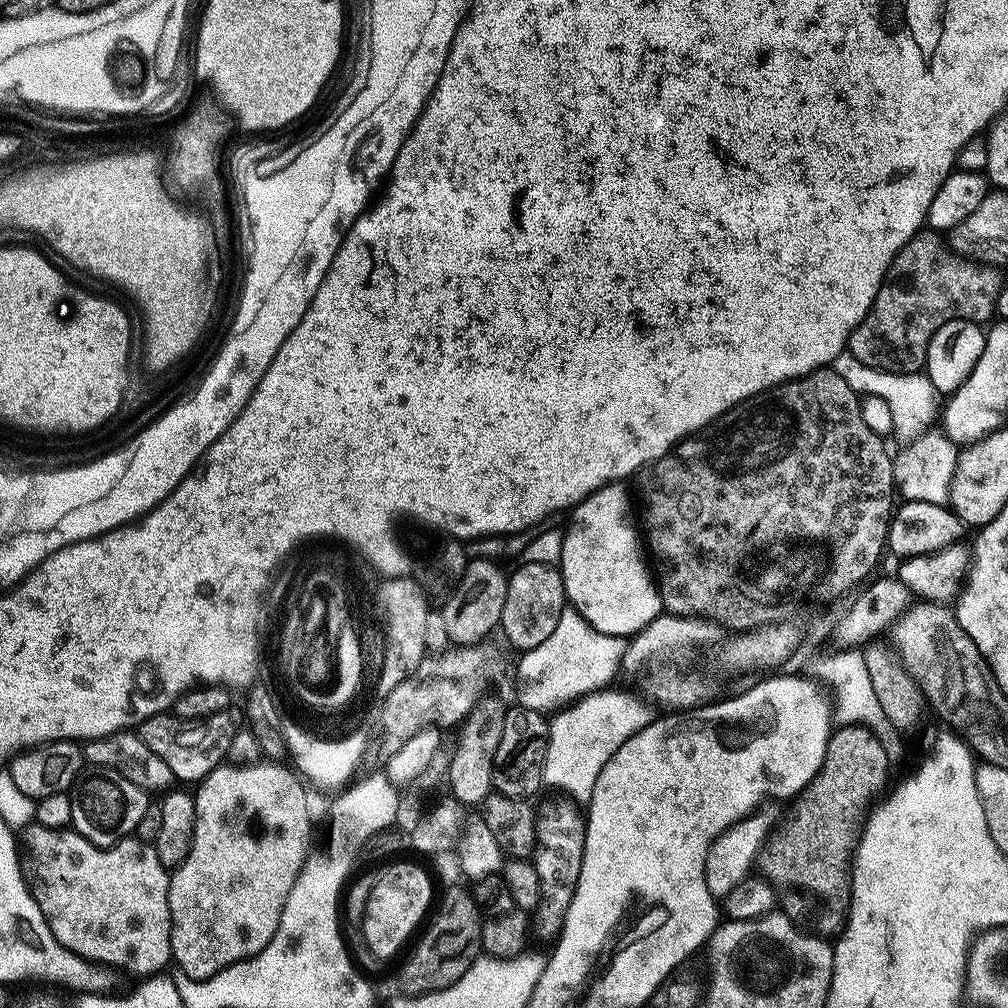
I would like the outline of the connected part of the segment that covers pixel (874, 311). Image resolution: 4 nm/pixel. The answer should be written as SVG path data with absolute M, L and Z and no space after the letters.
M928 234L913 236L910 243L904 245L892 259L888 273L884 275L884 285L878 290L872 308L861 324L855 328L846 341L847 351L865 369L879 370L881 373L919 373L926 362L928 343L938 328L948 320L991 321L996 310L996 295L1002 287L1002 281L995 276L987 264L978 264L975 260L966 260L946 247L939 235Z

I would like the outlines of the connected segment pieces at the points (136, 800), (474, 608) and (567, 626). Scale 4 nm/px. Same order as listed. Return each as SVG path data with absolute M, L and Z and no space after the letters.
M109 768L89 771L81 775L74 785L71 827L82 838L99 848L110 848L120 840L131 837L139 826L139 820L150 803L149 793L134 782L122 778Z
M492 558L469 559L464 577L451 589L449 598L442 604L446 620L446 630L449 641L453 645L481 643L492 631L500 628L502 606L506 606L506 590L508 589L507 571L499 568L497 561Z
M565 608L559 616L554 631L538 646L523 651L516 666L516 698L521 708L550 714L564 708L587 694L609 687L623 665L627 639L622 636L606 635L594 630L573 608Z

